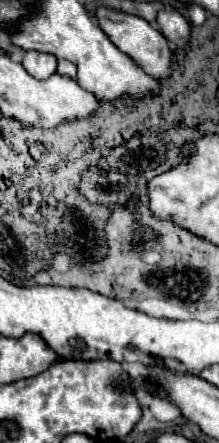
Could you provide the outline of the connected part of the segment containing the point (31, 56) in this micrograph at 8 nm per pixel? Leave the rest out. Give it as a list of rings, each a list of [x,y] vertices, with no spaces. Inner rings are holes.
[[[26,51],[22,59],[24,69],[36,77],[36,79],[46,79],[56,71],[56,57],[48,53],[38,53],[38,51]]]

